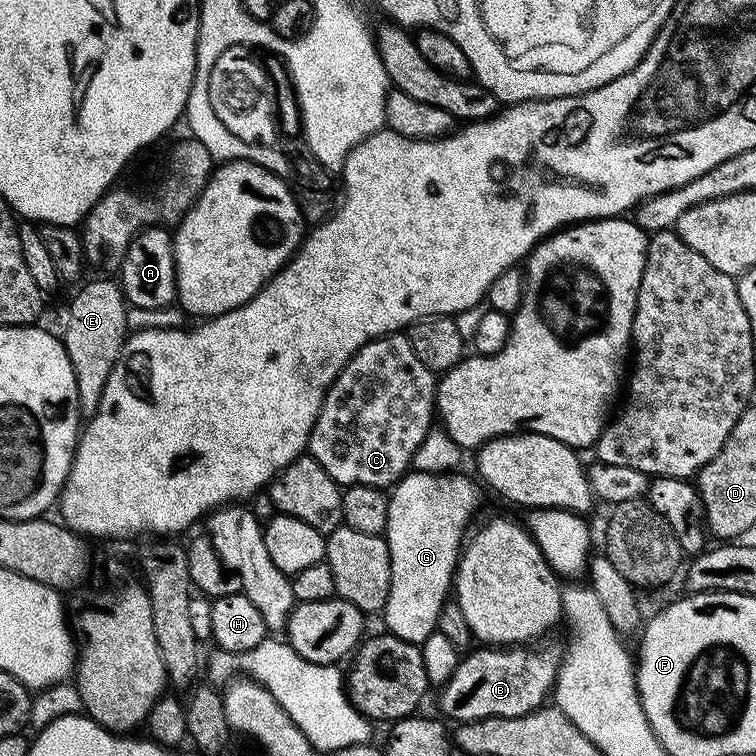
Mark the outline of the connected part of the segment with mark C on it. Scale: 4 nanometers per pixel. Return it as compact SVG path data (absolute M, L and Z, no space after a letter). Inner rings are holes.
M389 334L359 348L324 396L322 410L312 427L307 451L341 486L374 486L391 489L412 468L412 459L422 438L434 427L437 377L422 366L410 350L407 335Z

